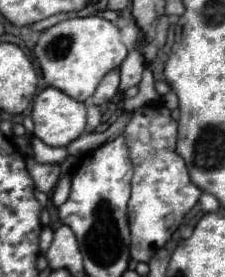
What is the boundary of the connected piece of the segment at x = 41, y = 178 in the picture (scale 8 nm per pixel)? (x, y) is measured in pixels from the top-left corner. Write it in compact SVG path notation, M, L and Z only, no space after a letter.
M27 157L27 171L31 173L31 177L35 181L35 187L43 193L53 191L53 187L59 181L59 175L61 175L59 165L41 165L33 157Z

